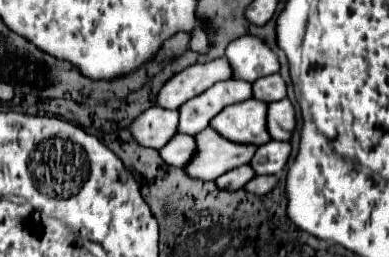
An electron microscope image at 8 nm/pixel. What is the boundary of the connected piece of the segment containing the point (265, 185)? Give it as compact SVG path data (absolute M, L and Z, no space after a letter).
M261 175L261 177L253 177L253 181L249 181L243 189L253 195L265 195L275 187L275 183L277 183L275 175Z

